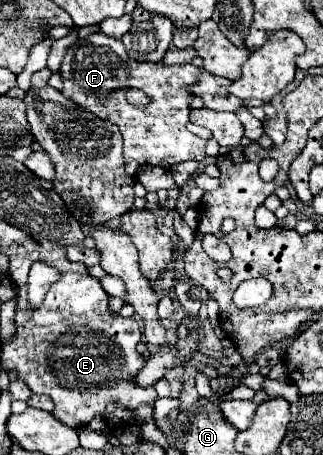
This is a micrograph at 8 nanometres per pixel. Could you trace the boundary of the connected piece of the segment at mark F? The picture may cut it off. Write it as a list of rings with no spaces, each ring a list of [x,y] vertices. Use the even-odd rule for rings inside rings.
[[[103,32],[79,38],[67,48],[67,54],[59,70],[63,78],[61,94],[73,100],[77,106],[93,112],[95,116],[117,124],[123,136],[125,172],[137,176],[143,166],[171,168],[185,160],[205,158],[205,140],[191,134],[185,126],[191,112],[191,86],[199,80],[199,68],[193,64],[185,66],[163,66],[161,62],[137,62],[131,60],[121,40],[111,40]],[[129,88],[143,90],[149,96],[147,106],[131,106],[125,100]]]

